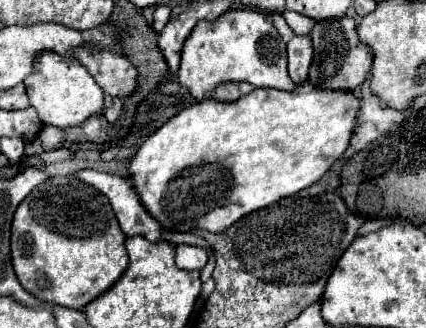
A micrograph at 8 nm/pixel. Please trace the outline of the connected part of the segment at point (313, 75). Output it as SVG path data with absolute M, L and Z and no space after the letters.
M343 16L337 20L315 22L311 38L313 38L315 56L313 56L313 64L309 68L309 82L313 86L317 86L319 90L353 92L365 82L367 74L371 72L373 52L371 52L371 48L367 48L367 44L359 42L353 18Z

